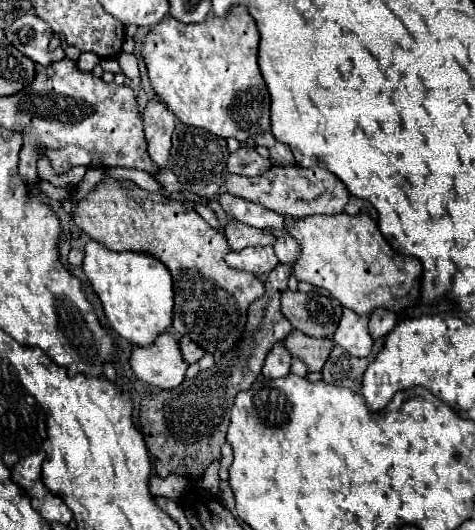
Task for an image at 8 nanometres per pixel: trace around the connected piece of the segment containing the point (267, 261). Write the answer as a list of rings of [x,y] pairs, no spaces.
[[[259,245],[259,247],[245,247],[243,251],[229,251],[225,255],[225,263],[233,269],[241,269],[263,279],[279,261],[273,253],[273,247]]]

